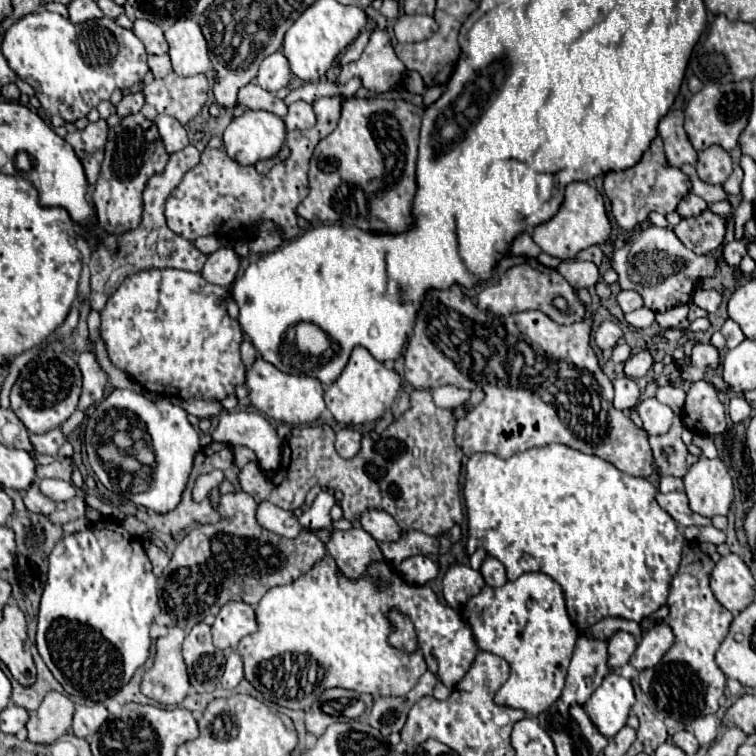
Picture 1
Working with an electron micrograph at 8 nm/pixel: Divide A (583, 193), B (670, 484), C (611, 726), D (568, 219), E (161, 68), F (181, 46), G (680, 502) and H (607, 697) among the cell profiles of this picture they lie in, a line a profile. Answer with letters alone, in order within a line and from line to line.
A D
B
C H
E
F
G

